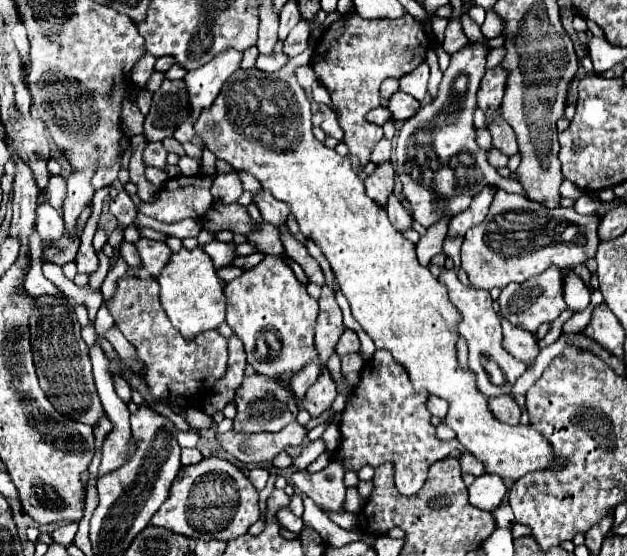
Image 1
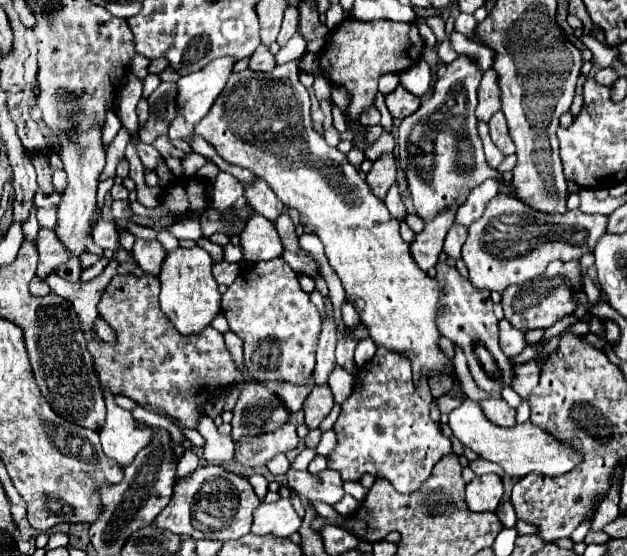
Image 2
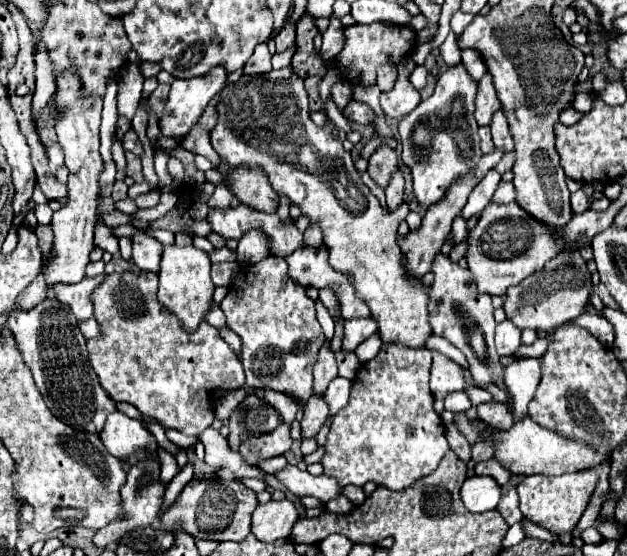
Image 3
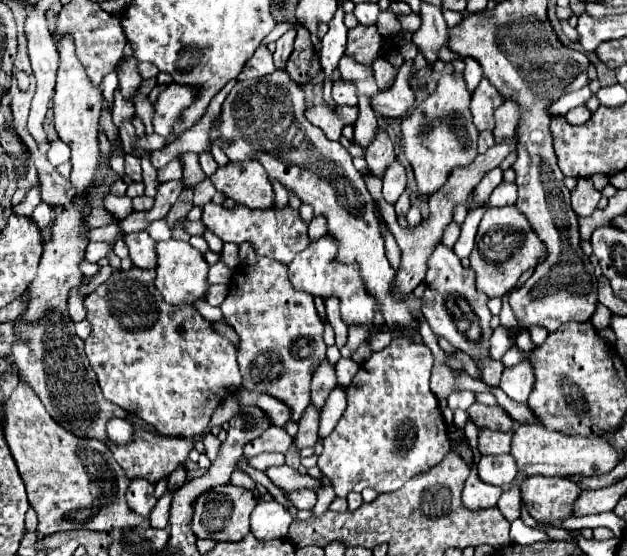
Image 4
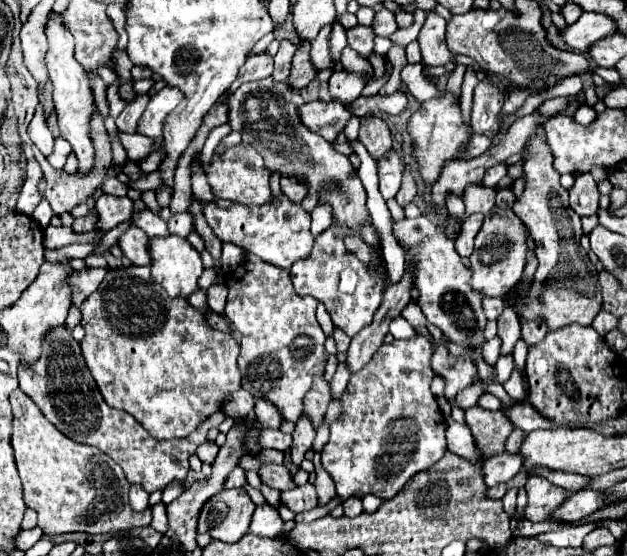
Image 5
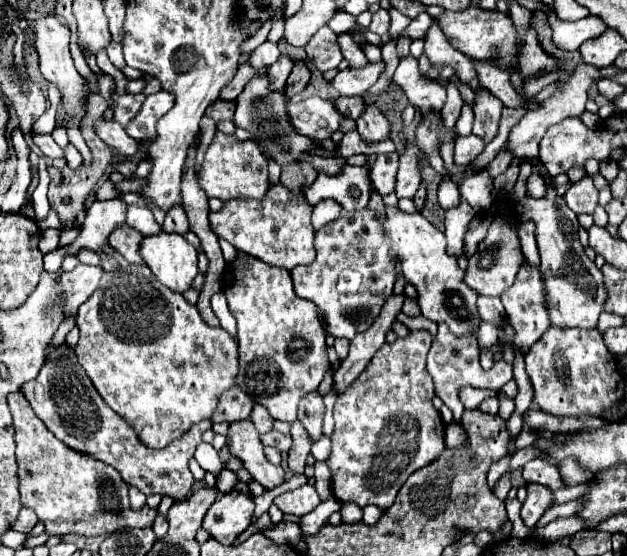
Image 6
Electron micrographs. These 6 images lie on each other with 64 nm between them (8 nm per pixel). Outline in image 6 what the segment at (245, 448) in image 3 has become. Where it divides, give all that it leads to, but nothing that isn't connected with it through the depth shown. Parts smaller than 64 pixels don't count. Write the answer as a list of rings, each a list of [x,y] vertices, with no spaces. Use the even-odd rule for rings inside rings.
[[[272,430],[272,432],[268,432],[268,434],[262,434],[262,436],[260,436],[260,442],[262,442],[264,446],[274,446],[274,448],[278,448],[280,452],[288,452],[290,446],[292,446],[290,434],[282,434],[282,432],[278,432],[278,430]]]

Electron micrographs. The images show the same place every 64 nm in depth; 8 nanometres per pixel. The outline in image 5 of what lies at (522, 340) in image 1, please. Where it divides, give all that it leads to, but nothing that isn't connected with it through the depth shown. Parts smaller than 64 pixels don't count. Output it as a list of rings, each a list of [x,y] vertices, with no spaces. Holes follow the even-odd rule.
[[[496,336],[496,338],[488,340],[488,342],[482,346],[480,354],[482,354],[482,358],[484,358],[486,364],[496,364],[496,360],[498,360],[498,356],[500,356],[500,338]]]

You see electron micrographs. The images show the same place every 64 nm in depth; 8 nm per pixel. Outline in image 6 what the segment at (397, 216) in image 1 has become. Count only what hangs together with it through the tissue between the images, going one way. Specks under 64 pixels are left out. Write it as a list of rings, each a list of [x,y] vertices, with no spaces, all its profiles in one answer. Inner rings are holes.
[[[398,154],[376,156],[376,160],[370,168],[370,180],[372,180],[372,184],[380,196],[394,192],[396,172],[398,172]]]

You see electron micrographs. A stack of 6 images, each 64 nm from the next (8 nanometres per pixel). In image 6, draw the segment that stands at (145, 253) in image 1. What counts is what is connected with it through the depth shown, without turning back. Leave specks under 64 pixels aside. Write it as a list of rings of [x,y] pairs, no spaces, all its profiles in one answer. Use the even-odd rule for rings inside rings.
[[[122,224],[122,226],[114,228],[114,232],[110,234],[110,240],[108,240],[108,244],[116,252],[120,252],[130,264],[142,264],[140,254],[138,254],[140,242],[142,242],[142,234],[128,224]]]

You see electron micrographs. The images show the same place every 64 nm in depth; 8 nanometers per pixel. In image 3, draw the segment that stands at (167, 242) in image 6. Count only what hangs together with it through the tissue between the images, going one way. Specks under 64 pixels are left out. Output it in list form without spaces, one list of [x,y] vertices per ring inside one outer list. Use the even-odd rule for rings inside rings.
[[[164,246],[162,260],[160,260],[160,272],[158,272],[160,284],[158,284],[158,300],[172,310],[184,324],[186,330],[196,330],[206,312],[212,308],[212,294],[214,284],[210,280],[210,258],[204,250],[198,250],[194,246]]]

